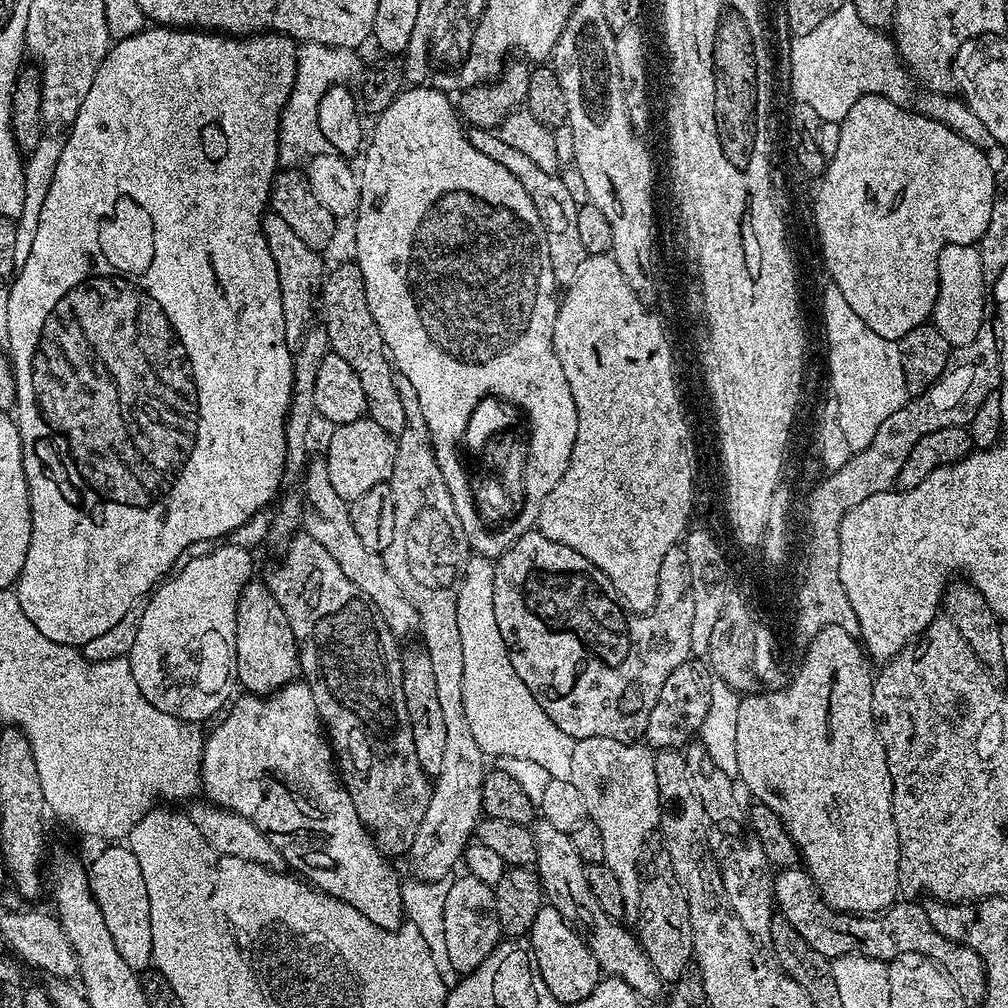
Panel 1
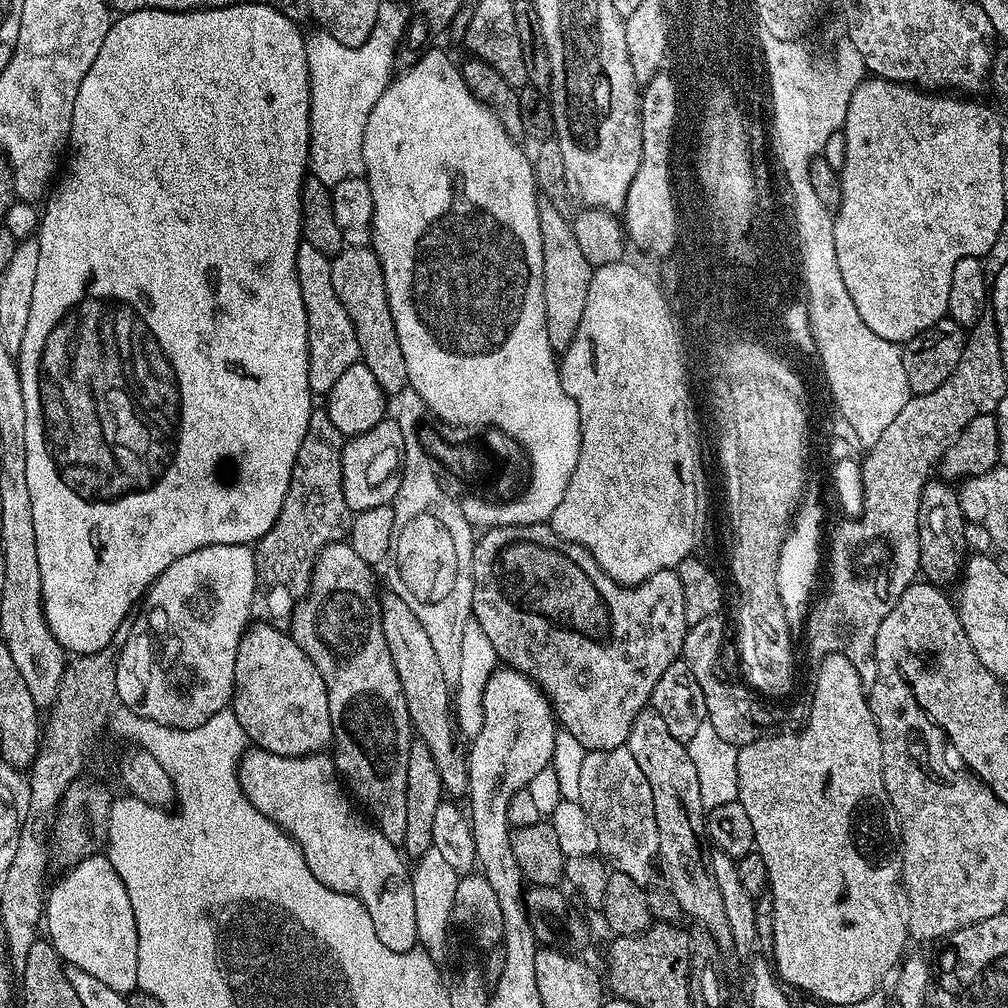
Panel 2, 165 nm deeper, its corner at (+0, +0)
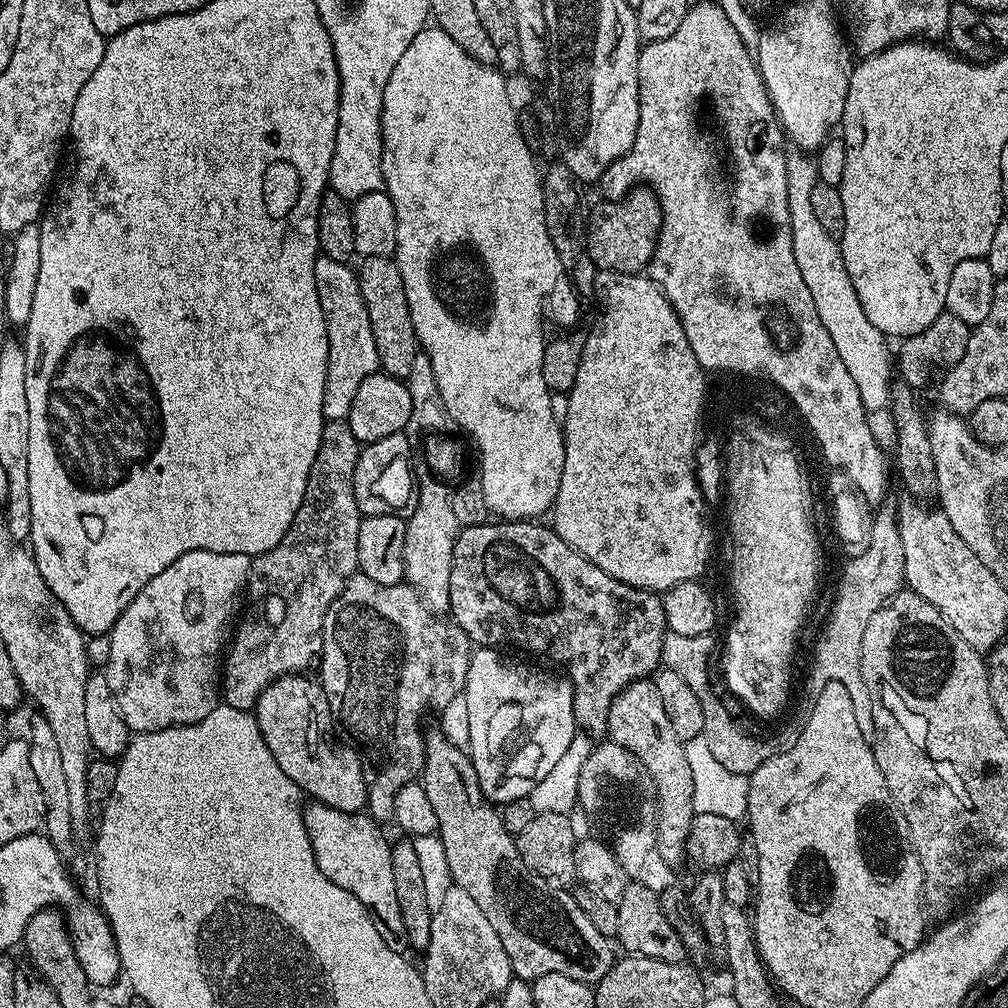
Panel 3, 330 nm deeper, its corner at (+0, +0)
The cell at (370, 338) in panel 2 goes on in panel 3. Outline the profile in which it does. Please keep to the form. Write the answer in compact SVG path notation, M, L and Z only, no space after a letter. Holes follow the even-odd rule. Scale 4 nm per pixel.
M363 257L358 264L360 289L370 314L370 330L374 334L374 346L378 346L380 367L387 376L407 381L414 370L414 358L418 351L414 322L410 322L410 306L406 302L406 290L402 286L402 274L398 274L395 259Z

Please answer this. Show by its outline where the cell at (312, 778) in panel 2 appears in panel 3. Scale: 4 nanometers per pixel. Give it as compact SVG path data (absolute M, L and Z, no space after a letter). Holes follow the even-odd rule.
M312 802L309 808L303 809L304 825L314 850L314 858L318 862L318 870L334 882L334 886L342 886L342 890L350 890L362 906L372 916L372 921L380 928L382 942L386 942L398 953L408 948L406 938L406 922L402 922L402 910L398 910L398 894L394 891L394 866L392 865L392 844L380 833L381 825L367 814L358 812L343 812L319 802Z

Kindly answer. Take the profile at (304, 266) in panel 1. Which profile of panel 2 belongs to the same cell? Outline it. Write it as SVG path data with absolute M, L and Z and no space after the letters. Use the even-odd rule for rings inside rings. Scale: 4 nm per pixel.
M301 242L296 255L298 286L302 286L302 302L306 306L308 323L308 381L313 397L327 397L328 391L342 378L342 373L361 359L358 338L354 334L354 322L342 306L338 294L334 294L334 282L330 278L330 257L322 250Z

